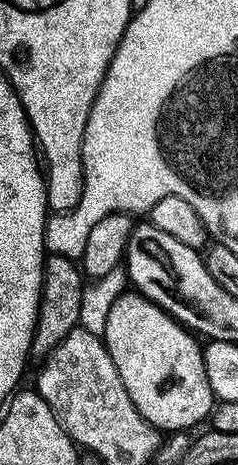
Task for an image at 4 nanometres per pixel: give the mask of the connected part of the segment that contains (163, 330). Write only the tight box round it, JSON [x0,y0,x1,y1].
[104,292,216,436]

